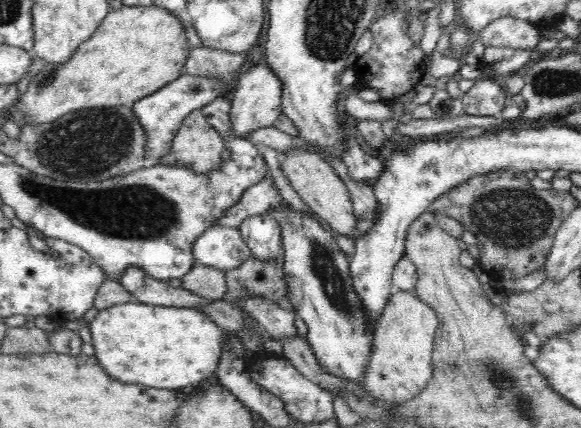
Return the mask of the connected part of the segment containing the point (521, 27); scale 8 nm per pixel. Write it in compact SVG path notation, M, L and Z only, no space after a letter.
M500 17L477 36L485 46L534 51L541 35L535 26L515 17Z

